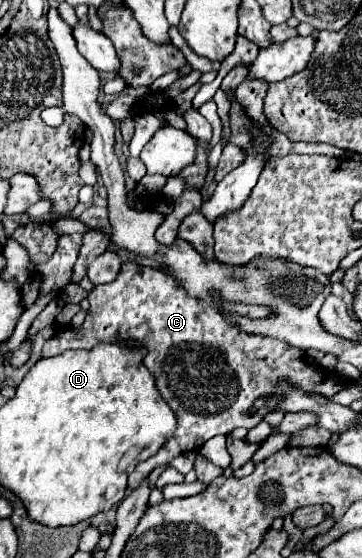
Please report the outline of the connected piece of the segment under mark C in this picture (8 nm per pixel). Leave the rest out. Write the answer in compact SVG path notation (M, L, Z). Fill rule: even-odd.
M123 263L117 279L107 285L97 285L89 293L89 299L91 299L91 307L85 317L85 323L73 329L65 327L59 333L55 333L51 339L47 339L41 349L41 359L53 357L67 349L77 349L77 347L89 351L97 343L145 347L147 355L143 357L143 365L153 375L161 397L173 409L177 417L177 429L173 435L169 435L169 439L165 441L165 447L161 447L161 451L157 451L157 455L149 457L147 461L137 463L135 471L129 475L129 489L137 487L141 479L149 475L155 467L167 467L177 455L199 449L205 441L209 441L215 435L227 435L237 427L253 429L255 425L259 425L263 417L275 411L285 399L285 391L279 387L281 381L287 381L293 389L301 387L307 395L321 395L327 399L337 395L345 387L343 379L335 371L325 371L321 365L311 363L303 349L293 347L279 339L241 331L237 323L221 317L207 303L193 299L183 287L177 287L177 283L173 283L173 279L169 279L161 271L141 267L135 263ZM255 399L265 399L265 405L261 407L261 411L257 411L255 417L247 417L243 411L249 409L255 403Z

